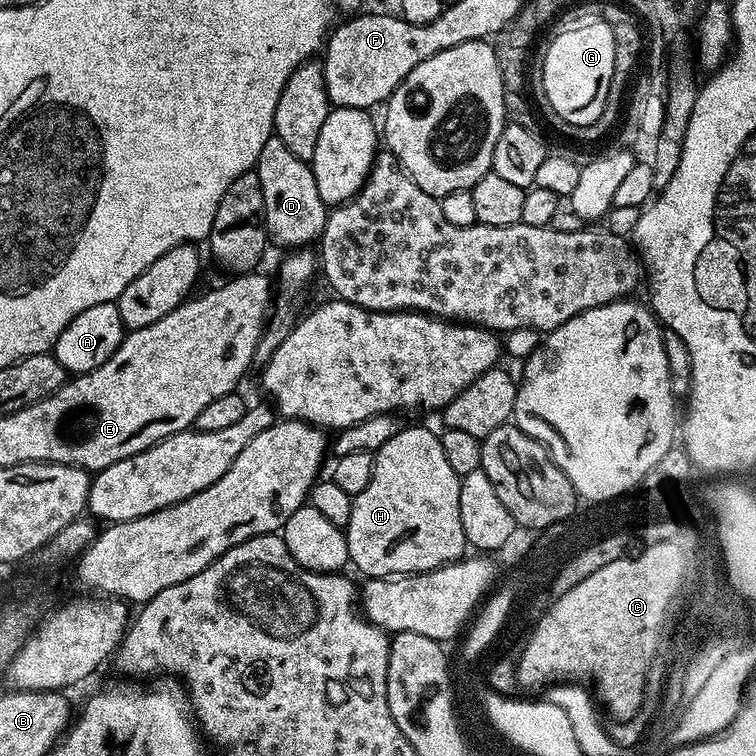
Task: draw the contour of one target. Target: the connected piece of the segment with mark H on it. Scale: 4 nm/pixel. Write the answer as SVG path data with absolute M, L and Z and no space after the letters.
M401 427L400 432L394 434L390 442L386 442L386 446L374 453L370 483L352 501L350 522L346 529L351 567L365 572L363 575L368 578L388 578L393 574L429 572L461 559L468 544L458 506L461 479L446 463L442 442L435 431L432 433L428 428Z

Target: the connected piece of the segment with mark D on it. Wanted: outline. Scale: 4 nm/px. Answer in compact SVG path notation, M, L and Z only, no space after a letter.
M273 135L266 146L262 146L254 170L262 182L262 198L266 198L264 226L271 243L281 244L284 250L315 245L326 226L330 208L322 202L322 194L318 194L318 182L314 182L311 163L290 154L286 142Z

